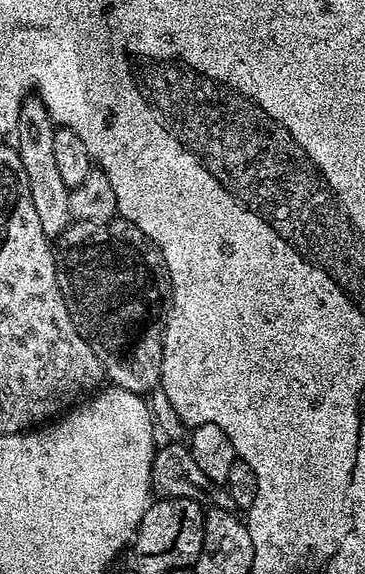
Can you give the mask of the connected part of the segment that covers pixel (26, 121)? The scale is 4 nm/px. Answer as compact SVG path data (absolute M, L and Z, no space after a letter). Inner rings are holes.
M35 95L28 97L19 109L16 150L26 169L31 199L34 200L34 209L38 219L41 220L42 231L51 241L59 237L73 222L69 199L71 190L63 182L55 163L54 135L56 130L55 121L46 111L43 101Z

